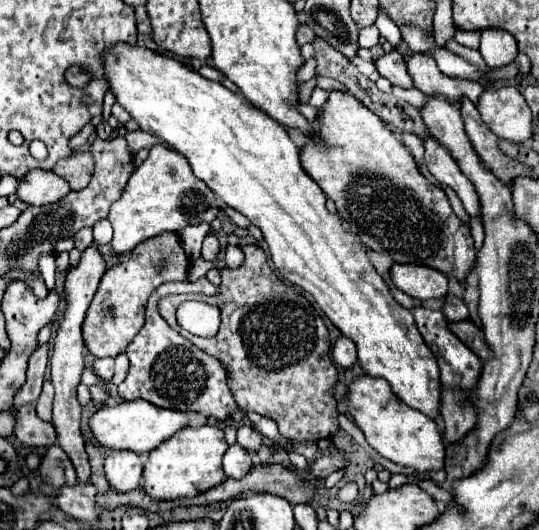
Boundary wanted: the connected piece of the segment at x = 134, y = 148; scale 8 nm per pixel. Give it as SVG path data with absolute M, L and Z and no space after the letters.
M136 130L136 132L128 132L128 150L132 154L136 154L138 150L142 148L148 148L148 146L154 146L154 144L160 144L162 140L152 136L152 134L146 134L142 130Z

